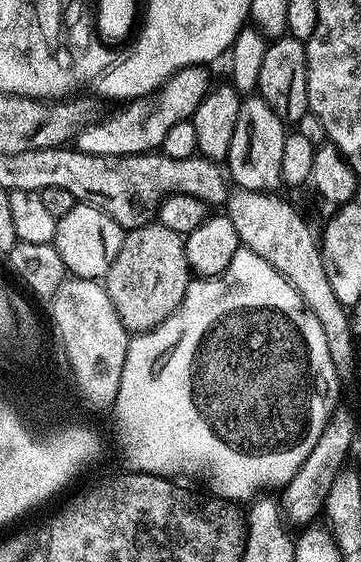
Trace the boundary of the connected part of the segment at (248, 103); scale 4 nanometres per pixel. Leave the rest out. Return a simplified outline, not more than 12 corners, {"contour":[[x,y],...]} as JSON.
{"contour":[[246,97],[228,177],[243,190],[282,185],[286,123]]}

